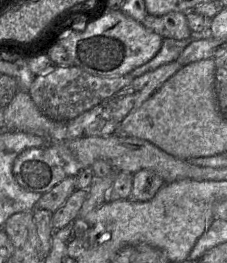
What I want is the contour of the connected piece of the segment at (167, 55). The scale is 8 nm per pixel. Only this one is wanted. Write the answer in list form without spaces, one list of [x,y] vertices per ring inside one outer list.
[[[209,29],[201,33],[192,33],[192,36],[188,39],[177,40],[173,38],[163,38],[163,42],[158,53],[145,64],[133,69],[128,75],[136,78],[143,74],[153,71],[158,67],[176,61],[182,51],[188,46],[194,39],[203,39],[211,37],[209,35]]]

